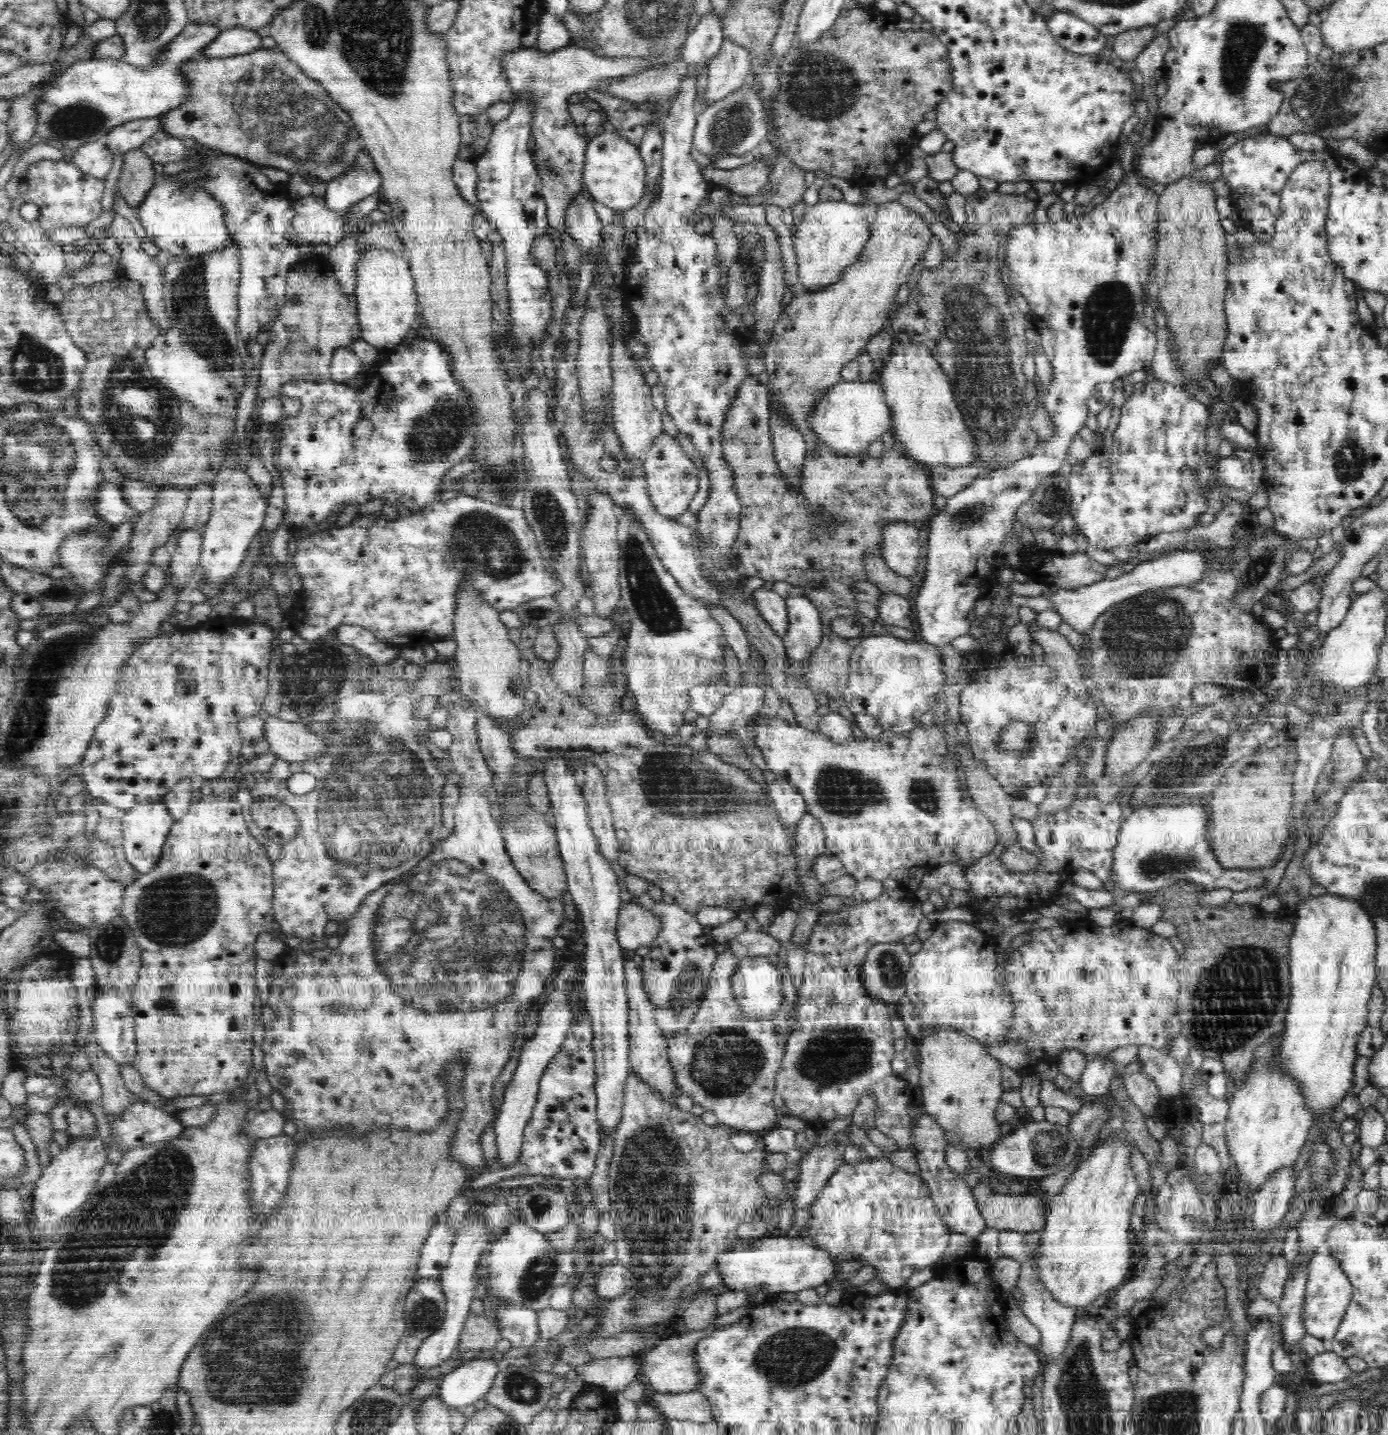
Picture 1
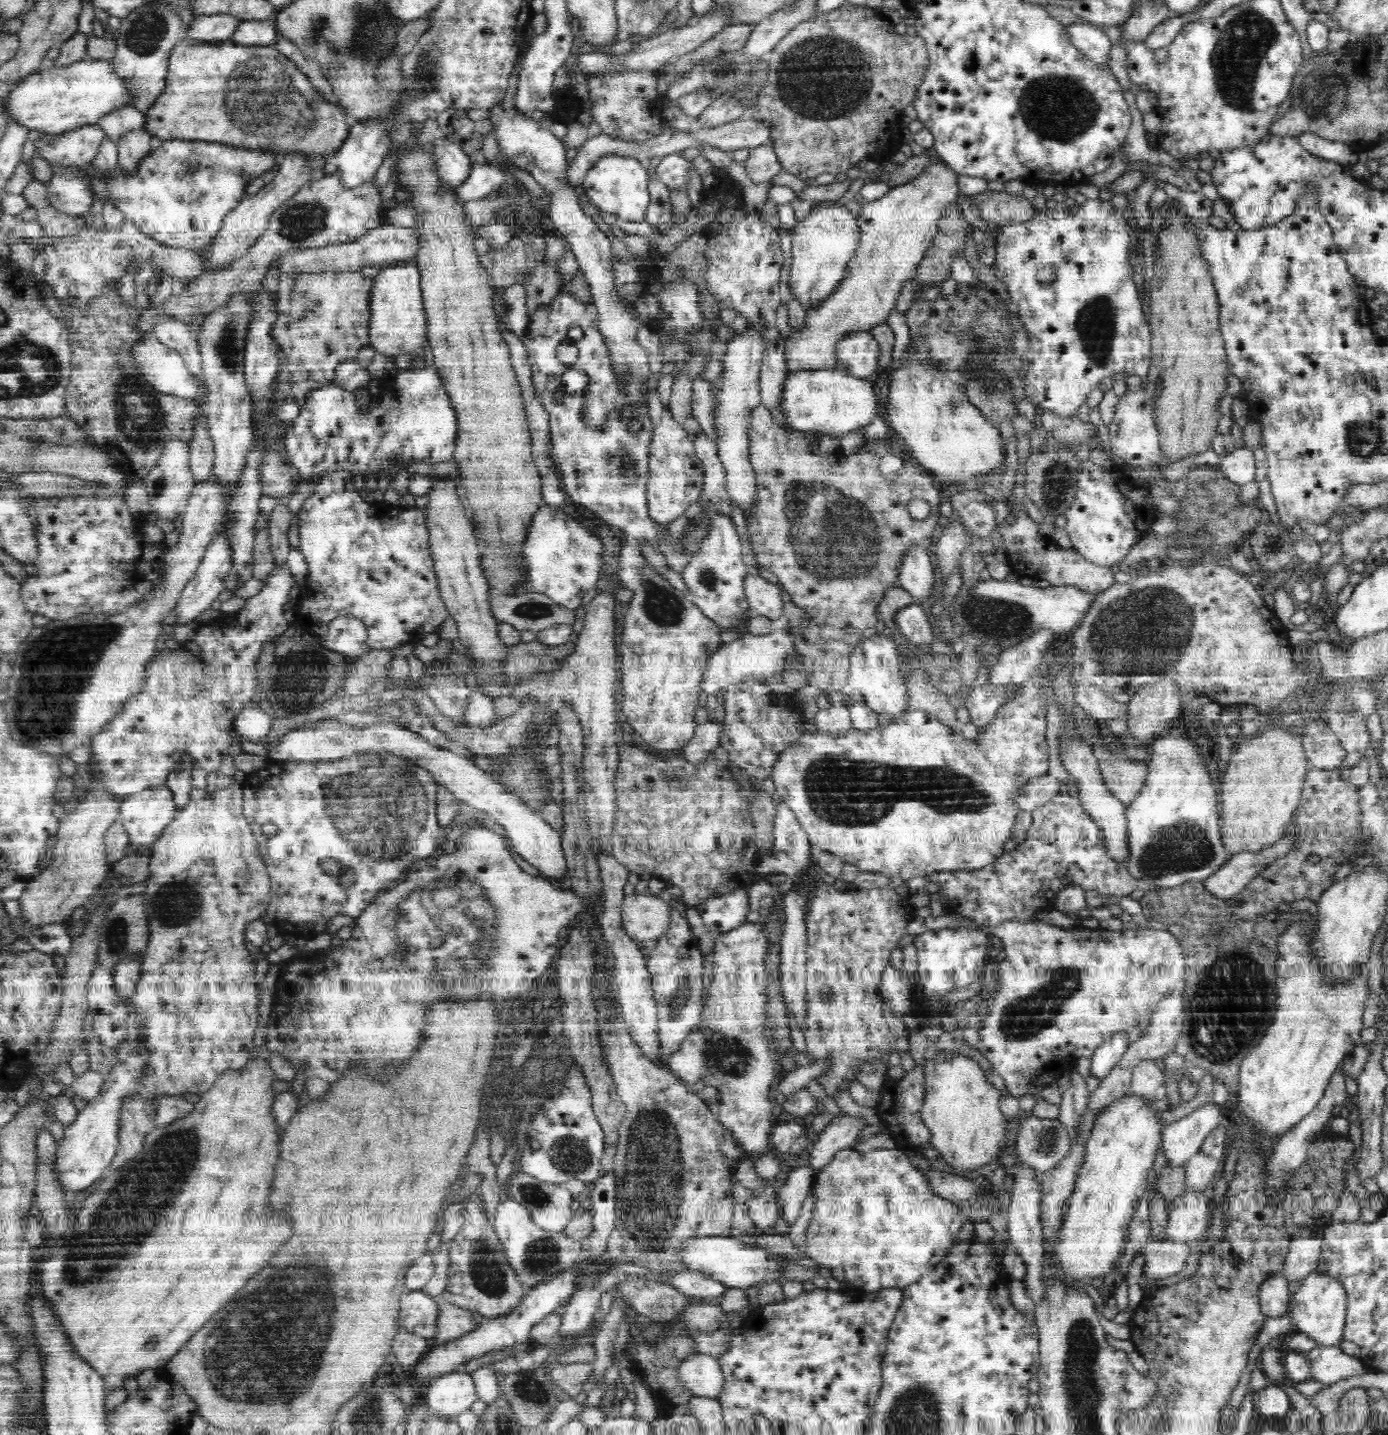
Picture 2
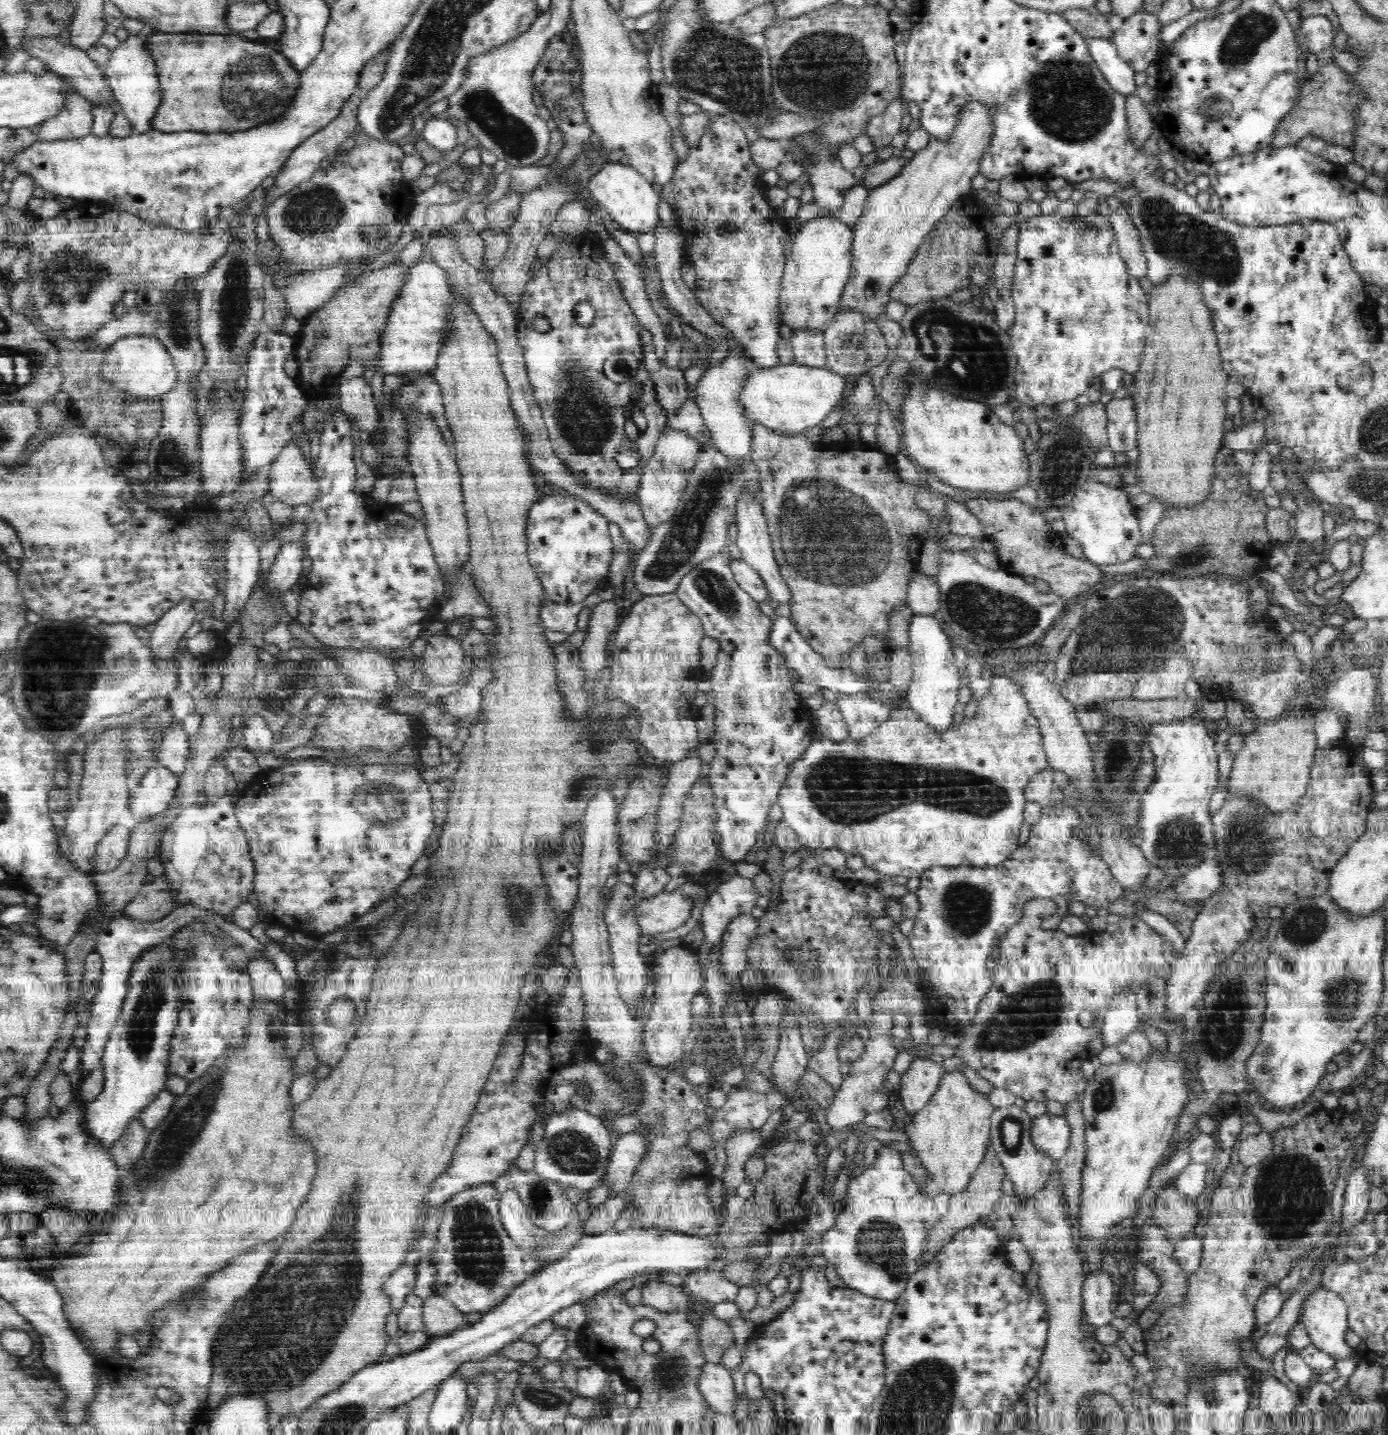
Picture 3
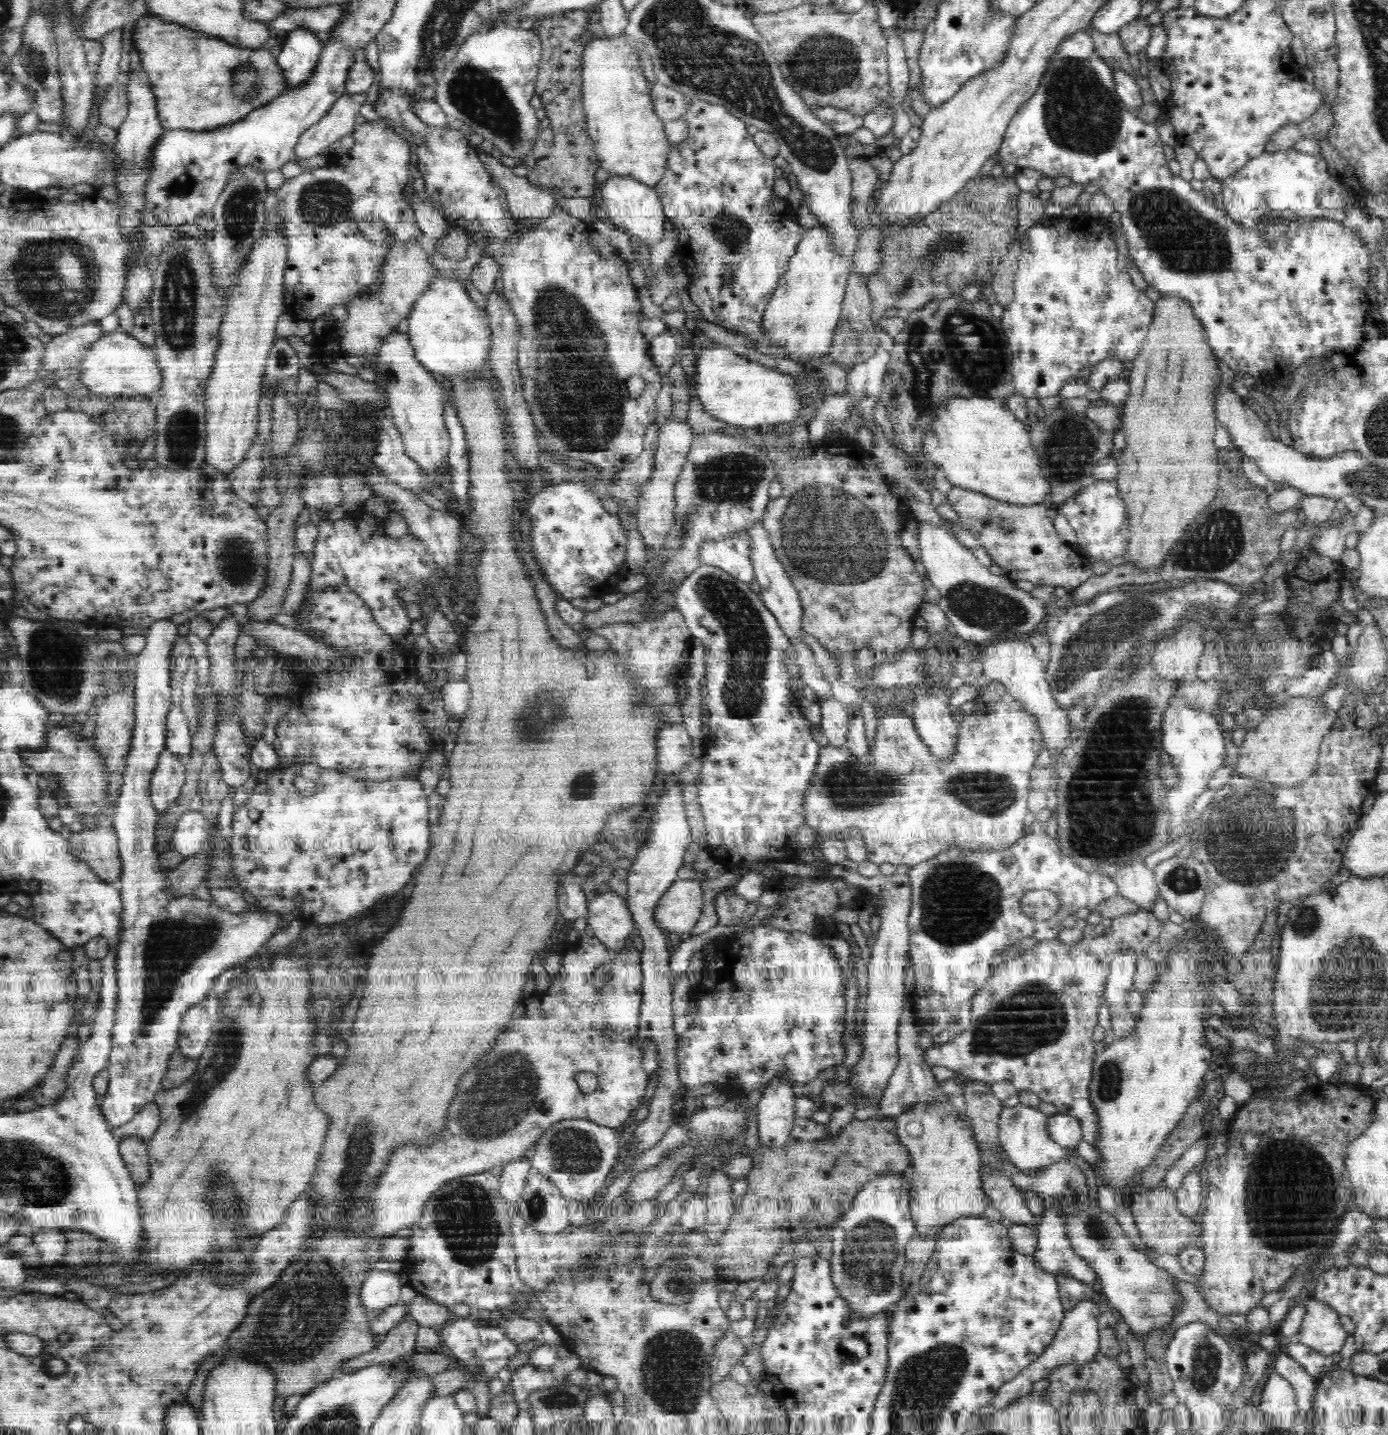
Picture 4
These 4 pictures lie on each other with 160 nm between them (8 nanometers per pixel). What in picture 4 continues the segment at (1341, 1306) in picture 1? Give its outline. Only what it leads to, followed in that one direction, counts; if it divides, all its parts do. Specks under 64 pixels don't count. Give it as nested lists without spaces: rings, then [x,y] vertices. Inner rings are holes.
[[[1310,1297],[1306,1303],[1306,1315],[1302,1320],[1300,1332],[1294,1341],[1330,1357],[1342,1350],[1347,1336],[1338,1312],[1328,1304],[1322,1304]]]

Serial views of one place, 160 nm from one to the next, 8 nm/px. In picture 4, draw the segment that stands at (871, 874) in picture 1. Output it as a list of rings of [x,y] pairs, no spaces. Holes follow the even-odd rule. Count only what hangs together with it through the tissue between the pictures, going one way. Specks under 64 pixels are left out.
[[[990,682],[980,690],[979,696],[983,714],[970,714],[958,724],[958,746],[948,760],[941,760],[929,751],[910,716],[898,710],[893,712],[889,707],[877,712],[874,746],[870,746],[866,756],[857,758],[844,747],[824,746],[803,808],[807,814],[804,825],[816,831],[816,841],[841,838],[849,829],[858,829],[870,862],[904,864],[911,868],[924,860],[932,860],[948,848],[971,849],[972,852],[982,848],[1002,850],[1024,837],[1030,775],[1044,746],[1039,725],[1000,682]]]

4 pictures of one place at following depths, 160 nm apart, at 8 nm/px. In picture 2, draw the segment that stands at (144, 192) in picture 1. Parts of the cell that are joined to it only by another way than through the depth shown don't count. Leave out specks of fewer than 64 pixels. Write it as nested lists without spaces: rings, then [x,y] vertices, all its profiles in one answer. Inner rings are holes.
[[[144,129],[124,132],[124,136],[118,138],[116,142],[119,156],[118,167],[123,169],[123,172],[134,172],[140,160],[144,160],[145,154],[152,148],[150,140],[153,139],[154,136]]]

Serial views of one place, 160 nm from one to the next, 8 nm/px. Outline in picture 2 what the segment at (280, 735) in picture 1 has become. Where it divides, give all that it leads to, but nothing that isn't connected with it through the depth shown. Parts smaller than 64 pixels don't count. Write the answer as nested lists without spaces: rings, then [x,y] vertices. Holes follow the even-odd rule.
[[[336,719],[317,721],[316,726],[298,728],[283,735],[278,744],[268,752],[267,757],[274,761],[313,762],[346,758],[352,754],[400,756],[410,764],[425,768],[438,784],[445,786],[460,802],[466,804],[467,809],[483,810],[492,816],[492,820],[498,820],[491,823],[505,835],[509,850],[520,854],[526,862],[538,868],[540,876],[546,880],[551,878],[553,883],[562,882],[562,889],[567,886],[567,862],[561,845],[561,833],[551,828],[542,819],[541,813],[528,808],[524,800],[516,800],[512,789],[500,785],[492,775],[488,775],[472,760],[432,745],[418,734],[394,722],[350,728]]]

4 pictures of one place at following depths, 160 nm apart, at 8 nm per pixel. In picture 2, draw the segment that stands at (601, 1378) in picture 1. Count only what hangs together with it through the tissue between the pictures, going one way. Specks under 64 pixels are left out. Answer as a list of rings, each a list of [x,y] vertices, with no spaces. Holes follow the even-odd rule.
[[[577,1362],[568,1366],[558,1366],[548,1372],[549,1378],[556,1387],[562,1388],[571,1397],[575,1397],[582,1384],[592,1376],[595,1370],[591,1362]]]

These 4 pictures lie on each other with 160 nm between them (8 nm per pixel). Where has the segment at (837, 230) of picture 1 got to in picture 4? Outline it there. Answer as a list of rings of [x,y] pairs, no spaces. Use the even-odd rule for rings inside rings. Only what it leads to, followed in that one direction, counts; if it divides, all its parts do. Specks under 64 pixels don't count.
[[[824,228],[807,230],[776,291],[768,300],[760,322],[761,330],[776,346],[788,350],[792,360],[799,362],[829,356],[850,276],[850,258],[841,256],[832,247],[832,236]]]

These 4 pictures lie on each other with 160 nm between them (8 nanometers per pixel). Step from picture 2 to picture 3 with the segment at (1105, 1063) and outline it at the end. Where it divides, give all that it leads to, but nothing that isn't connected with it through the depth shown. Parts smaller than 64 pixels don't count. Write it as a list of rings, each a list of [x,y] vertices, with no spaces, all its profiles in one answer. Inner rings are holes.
[[[1124,990],[1122,994],[1114,996],[1104,1014],[1104,1024],[1101,1030],[1103,1046],[1117,1047],[1122,1038],[1126,1038],[1130,1032],[1138,1030],[1139,1017],[1136,993]]]

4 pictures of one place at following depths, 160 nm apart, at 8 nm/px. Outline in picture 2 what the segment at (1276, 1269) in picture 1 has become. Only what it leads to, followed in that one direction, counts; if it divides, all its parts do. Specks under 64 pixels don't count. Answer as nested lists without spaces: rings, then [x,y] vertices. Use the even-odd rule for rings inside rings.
[[[1282,1274],[1270,1275],[1259,1288],[1261,1312],[1267,1317],[1284,1317],[1289,1314],[1292,1293],[1288,1289],[1288,1280]]]

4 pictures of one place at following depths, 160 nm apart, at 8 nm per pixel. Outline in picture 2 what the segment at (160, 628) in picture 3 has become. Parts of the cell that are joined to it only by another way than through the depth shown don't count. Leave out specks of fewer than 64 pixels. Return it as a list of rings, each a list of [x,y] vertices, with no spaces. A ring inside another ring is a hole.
[[[226,529],[219,530],[219,534],[206,547],[203,554],[202,562],[200,562],[198,570],[192,580],[188,581],[186,588],[182,590],[182,596],[174,608],[173,614],[177,614],[177,622],[175,624],[185,624],[196,620],[205,610],[212,608],[218,604],[218,596],[226,590],[226,582],[234,575],[234,565],[232,565],[232,547],[226,539]]]

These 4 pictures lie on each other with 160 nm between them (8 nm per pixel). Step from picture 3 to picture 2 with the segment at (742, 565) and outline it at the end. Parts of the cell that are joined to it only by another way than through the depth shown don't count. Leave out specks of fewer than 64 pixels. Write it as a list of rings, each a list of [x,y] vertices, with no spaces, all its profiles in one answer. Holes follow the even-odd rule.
[[[747,574],[744,578],[744,592],[753,613],[776,620],[783,614],[781,586],[775,585],[764,577]]]

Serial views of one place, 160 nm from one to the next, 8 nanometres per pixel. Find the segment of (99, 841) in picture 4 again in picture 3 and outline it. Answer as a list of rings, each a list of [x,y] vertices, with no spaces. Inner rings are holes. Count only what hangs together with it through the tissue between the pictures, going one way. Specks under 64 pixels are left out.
[[[132,825],[110,828],[96,846],[94,868],[98,873],[114,870],[127,855]]]

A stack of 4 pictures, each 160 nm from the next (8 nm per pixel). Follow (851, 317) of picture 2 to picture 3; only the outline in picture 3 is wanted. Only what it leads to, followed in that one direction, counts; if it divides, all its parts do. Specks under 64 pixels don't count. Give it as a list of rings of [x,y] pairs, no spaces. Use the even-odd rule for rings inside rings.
[[[970,100],[960,110],[960,116],[956,116],[956,128],[952,128],[948,140],[936,140],[934,136],[929,136],[928,144],[916,151],[892,180],[867,192],[867,202],[853,232],[851,276],[841,296],[839,310],[855,310],[873,321],[886,311],[886,305],[891,301],[889,293],[898,279],[905,276],[910,260],[917,256],[917,249],[948,210],[971,188],[971,180],[979,173],[983,152],[990,146],[991,136],[995,134],[994,122],[990,105]]]

